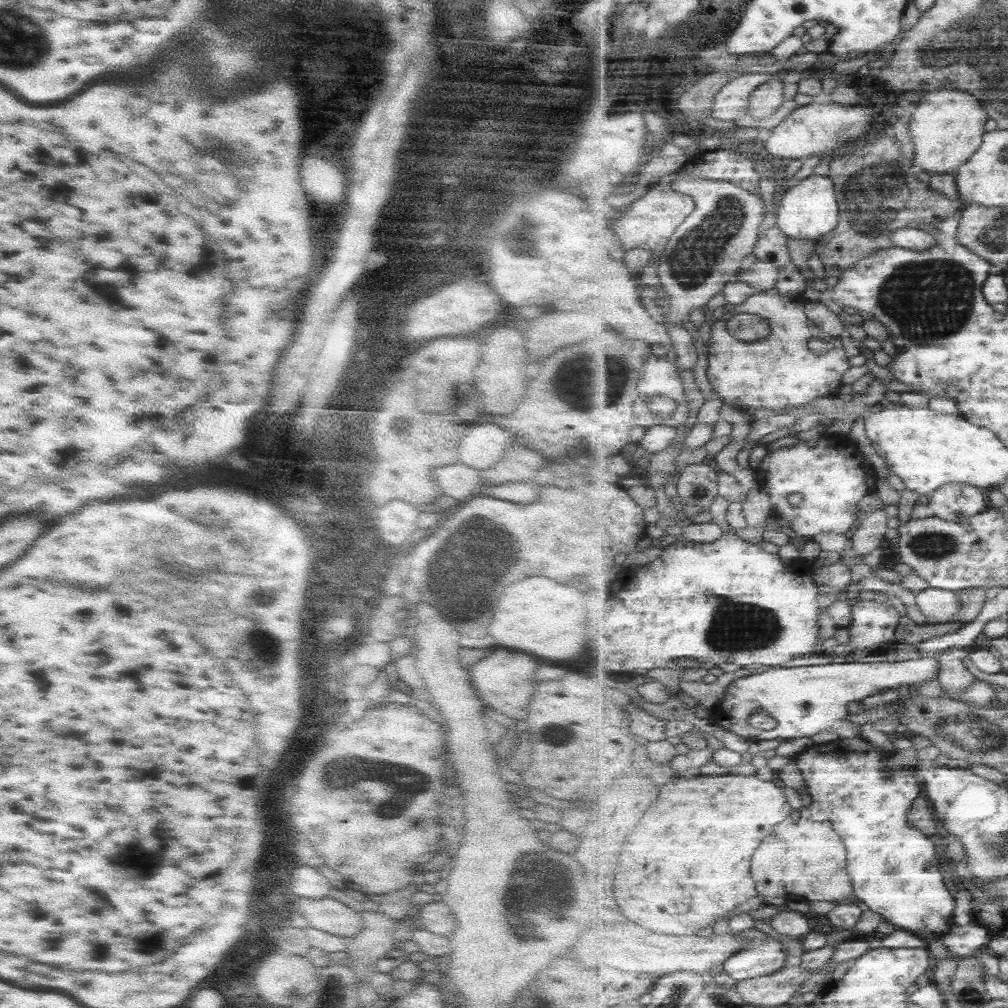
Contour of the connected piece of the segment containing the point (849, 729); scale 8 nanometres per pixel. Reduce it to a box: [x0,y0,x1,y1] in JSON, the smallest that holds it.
[722,658,939,741]

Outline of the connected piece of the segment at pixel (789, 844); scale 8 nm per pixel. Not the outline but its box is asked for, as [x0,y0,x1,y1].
[753,816,855,903]

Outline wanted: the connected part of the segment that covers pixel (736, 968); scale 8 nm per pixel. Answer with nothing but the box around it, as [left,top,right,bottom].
[723,928,789,982]

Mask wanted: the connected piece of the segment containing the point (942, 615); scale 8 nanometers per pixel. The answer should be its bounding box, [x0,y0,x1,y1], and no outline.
[917,588,962,624]

